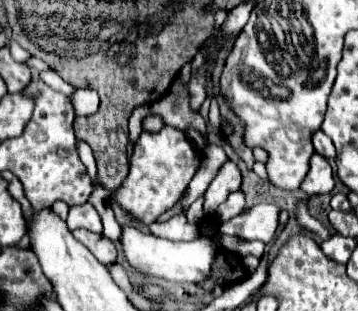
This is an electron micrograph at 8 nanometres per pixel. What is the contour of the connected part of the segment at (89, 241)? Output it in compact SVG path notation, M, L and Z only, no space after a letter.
M76 229L76 231L72 231L72 235L74 235L84 247L88 247L90 253L92 253L102 265L110 265L110 263L116 261L118 251L116 251L114 243L112 243L108 237L98 235L98 233L92 233L92 231L88 231L88 229Z

